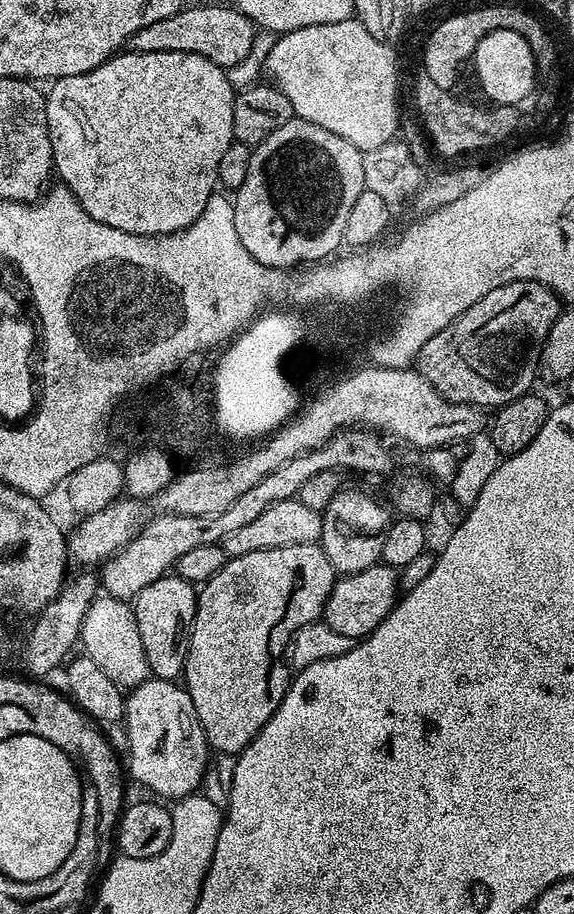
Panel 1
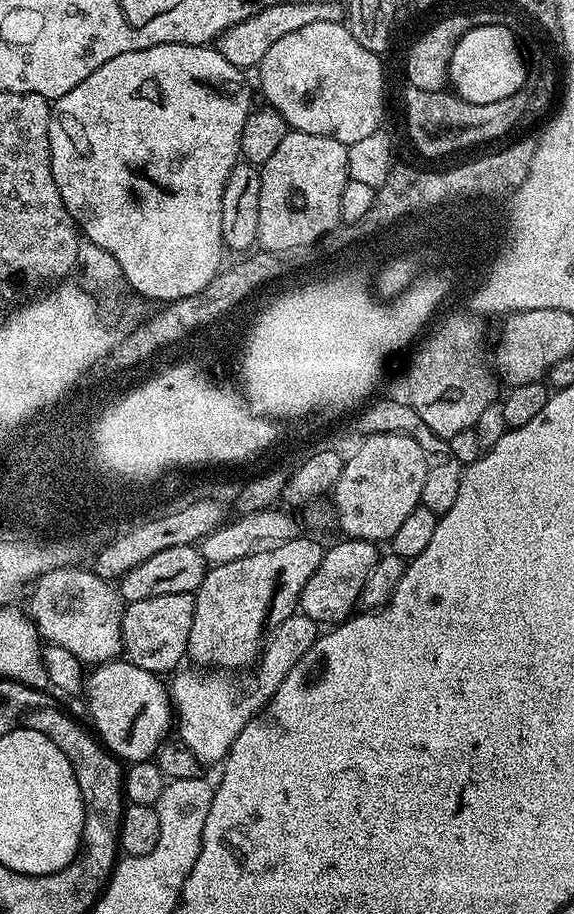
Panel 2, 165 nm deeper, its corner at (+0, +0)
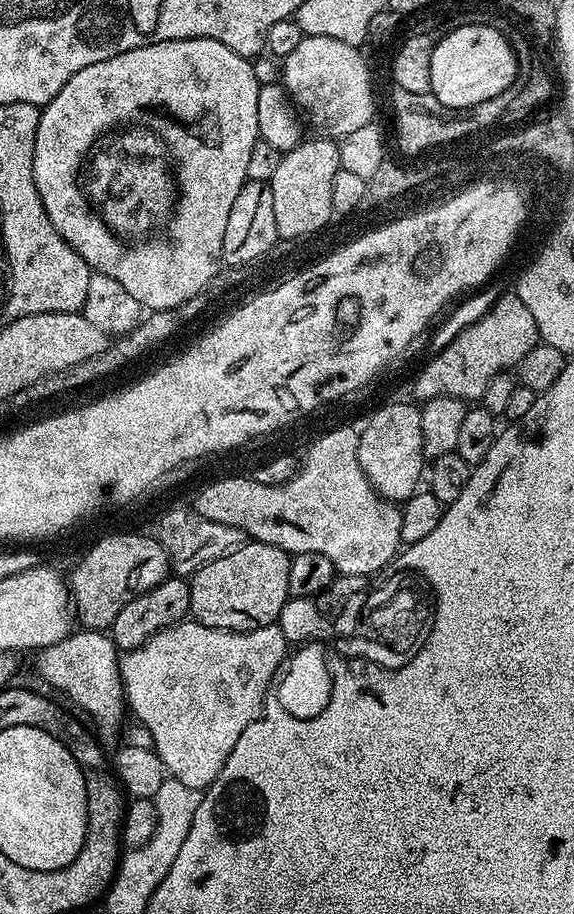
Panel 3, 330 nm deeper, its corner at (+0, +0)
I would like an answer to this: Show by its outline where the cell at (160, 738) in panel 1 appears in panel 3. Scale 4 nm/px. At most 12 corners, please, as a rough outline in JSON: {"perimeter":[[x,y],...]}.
{"perimeter":[[104,630],[39,649],[36,668],[104,732],[126,716],[118,649]]}

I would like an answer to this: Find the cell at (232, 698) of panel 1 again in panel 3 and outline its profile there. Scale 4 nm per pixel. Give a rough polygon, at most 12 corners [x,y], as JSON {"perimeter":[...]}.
{"perimeter":[[245,542],[190,577],[191,619],[277,623],[289,553]]}

